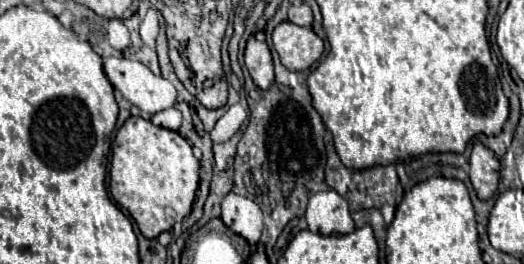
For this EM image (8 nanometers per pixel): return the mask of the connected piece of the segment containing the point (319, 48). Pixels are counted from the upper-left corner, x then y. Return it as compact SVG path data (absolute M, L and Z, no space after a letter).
M290 21L280 23L274 29L272 43L280 55L282 65L292 71L308 69L320 59L324 51L322 39L310 27L300 27Z

